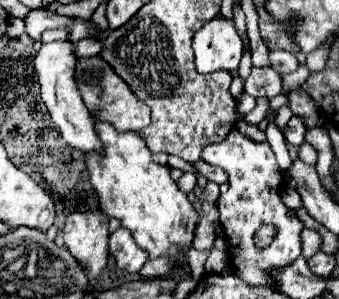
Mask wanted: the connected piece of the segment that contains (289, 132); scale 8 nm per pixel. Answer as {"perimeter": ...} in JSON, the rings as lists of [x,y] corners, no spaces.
{"perimeter":[[[292,116],[290,122],[288,122],[288,126],[284,128],[286,140],[288,140],[290,144],[294,144],[294,146],[300,146],[300,144],[304,142],[304,134],[306,134],[306,126],[304,126],[302,118]]]}

